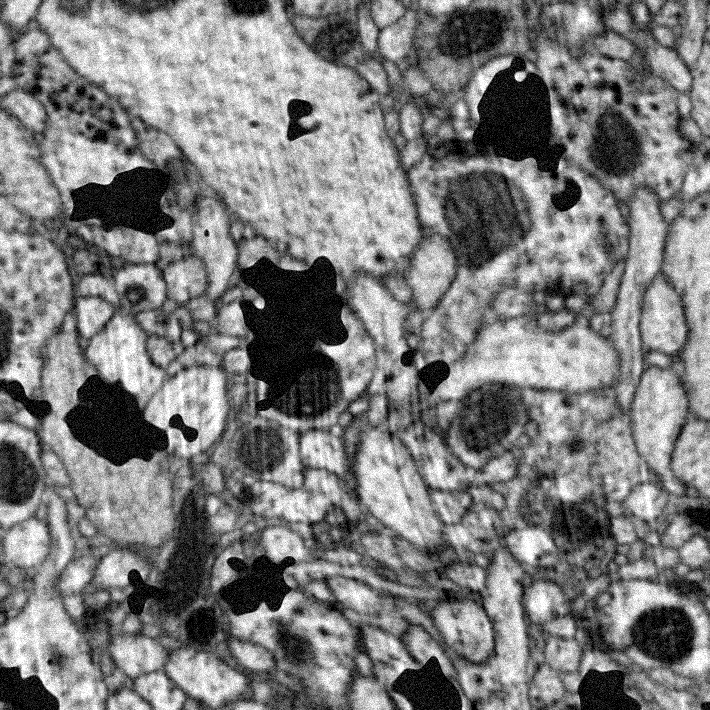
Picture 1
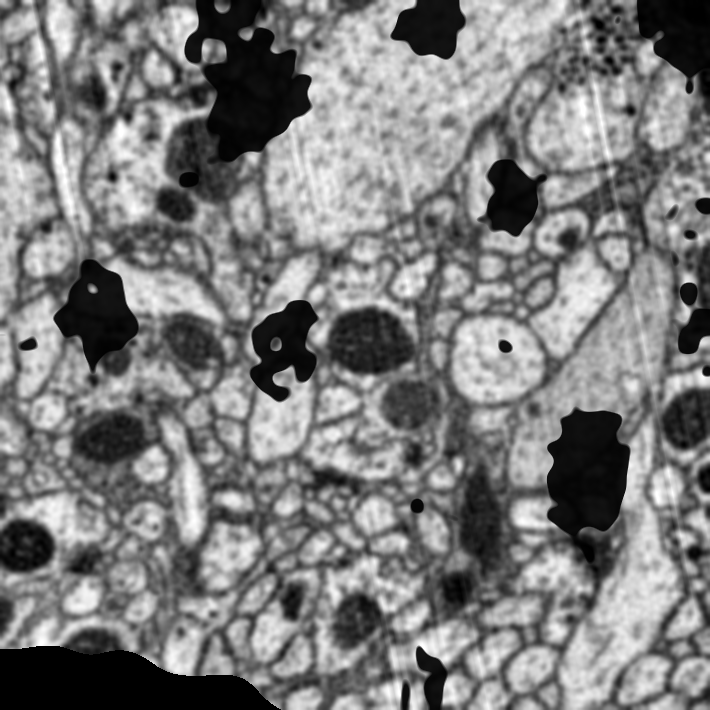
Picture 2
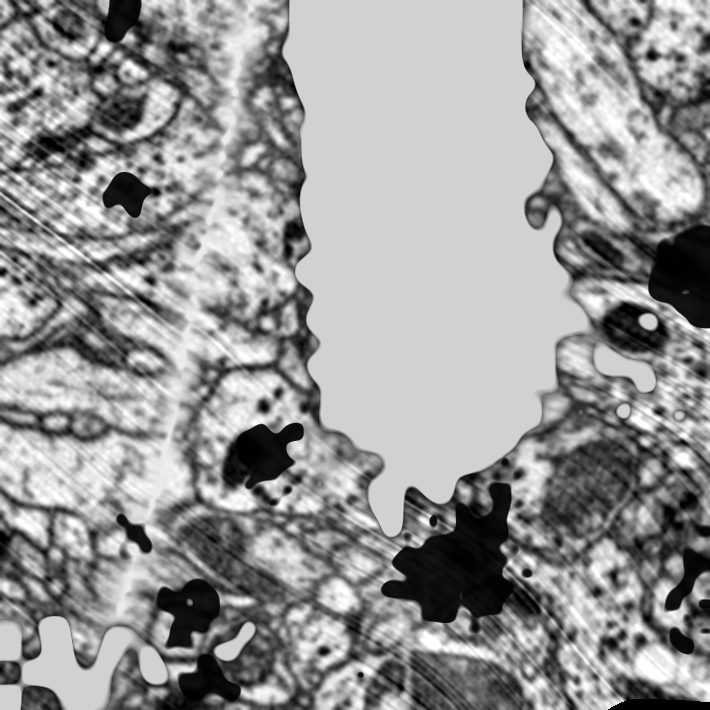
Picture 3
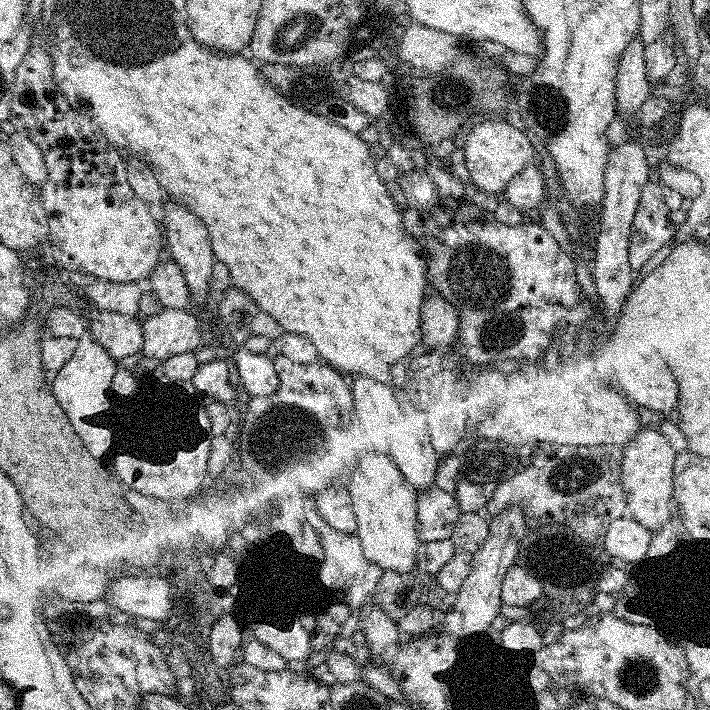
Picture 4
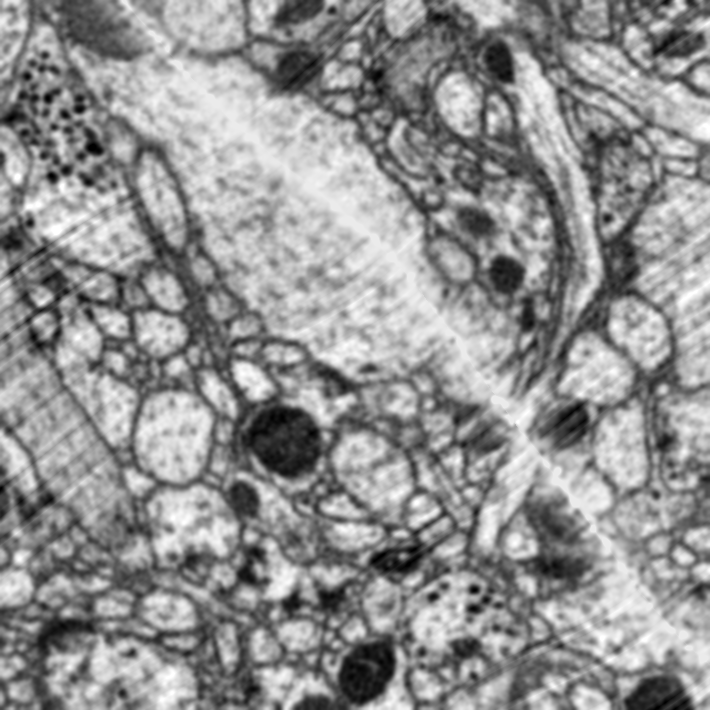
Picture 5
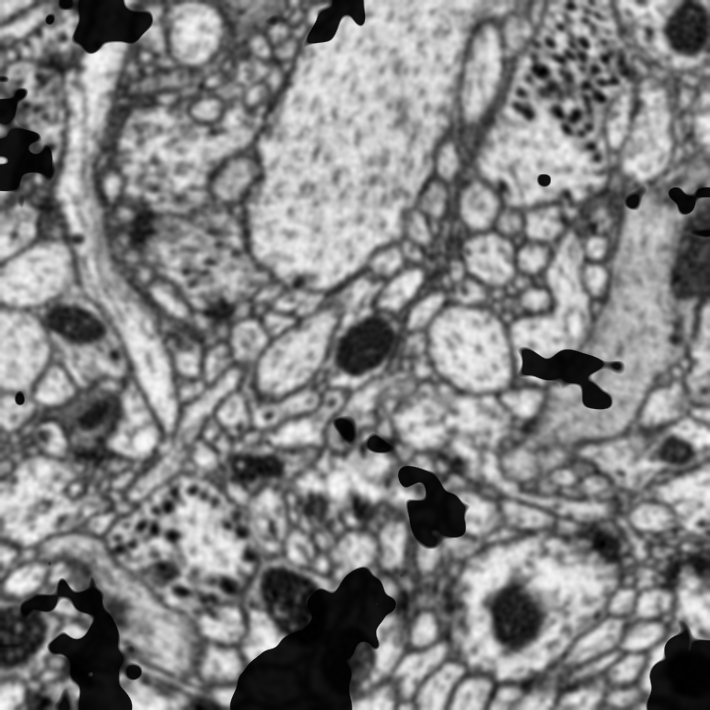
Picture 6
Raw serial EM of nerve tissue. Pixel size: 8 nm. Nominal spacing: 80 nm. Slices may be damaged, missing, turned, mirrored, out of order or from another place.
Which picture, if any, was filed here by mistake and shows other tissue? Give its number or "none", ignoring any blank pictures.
3

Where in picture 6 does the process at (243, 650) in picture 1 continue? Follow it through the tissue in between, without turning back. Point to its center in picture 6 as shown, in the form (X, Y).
(423, 630)

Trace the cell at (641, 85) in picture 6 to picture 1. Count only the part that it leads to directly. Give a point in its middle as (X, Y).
(29, 187)

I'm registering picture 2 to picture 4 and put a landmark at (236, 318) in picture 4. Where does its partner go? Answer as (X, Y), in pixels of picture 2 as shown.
(434, 224)

